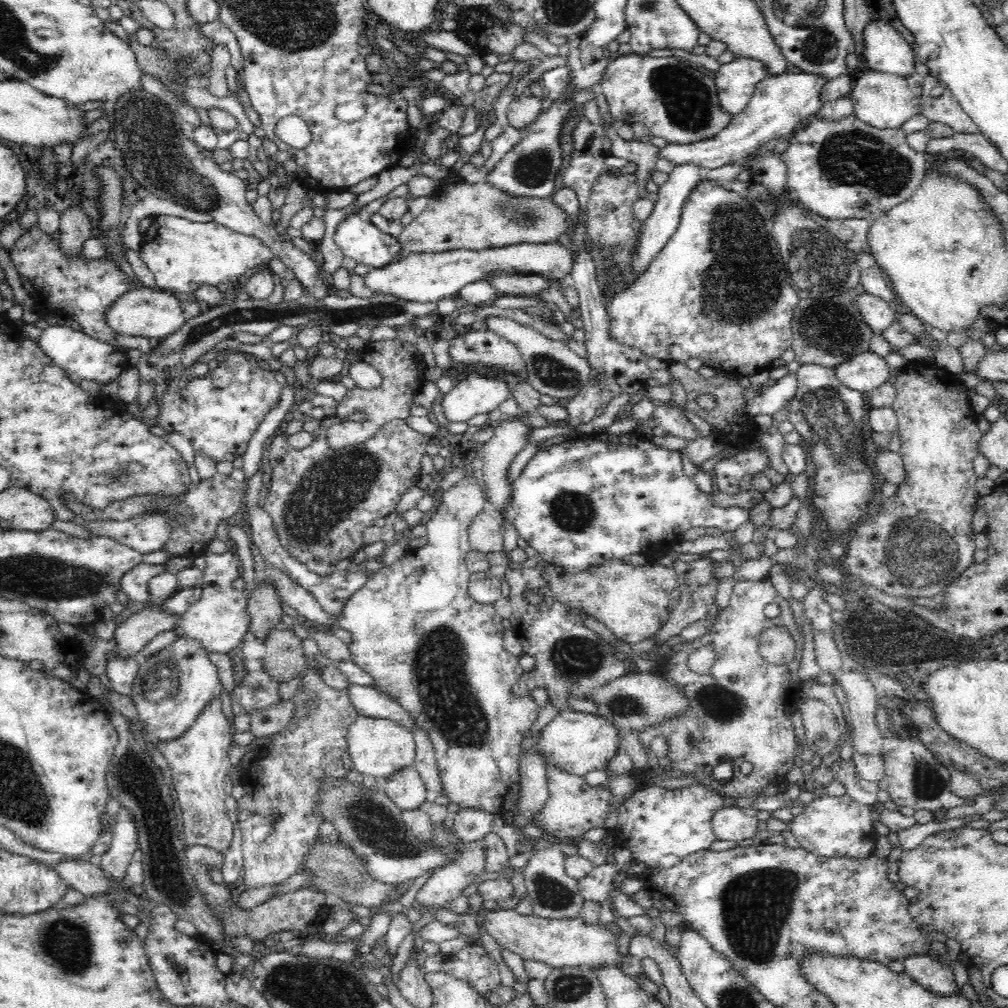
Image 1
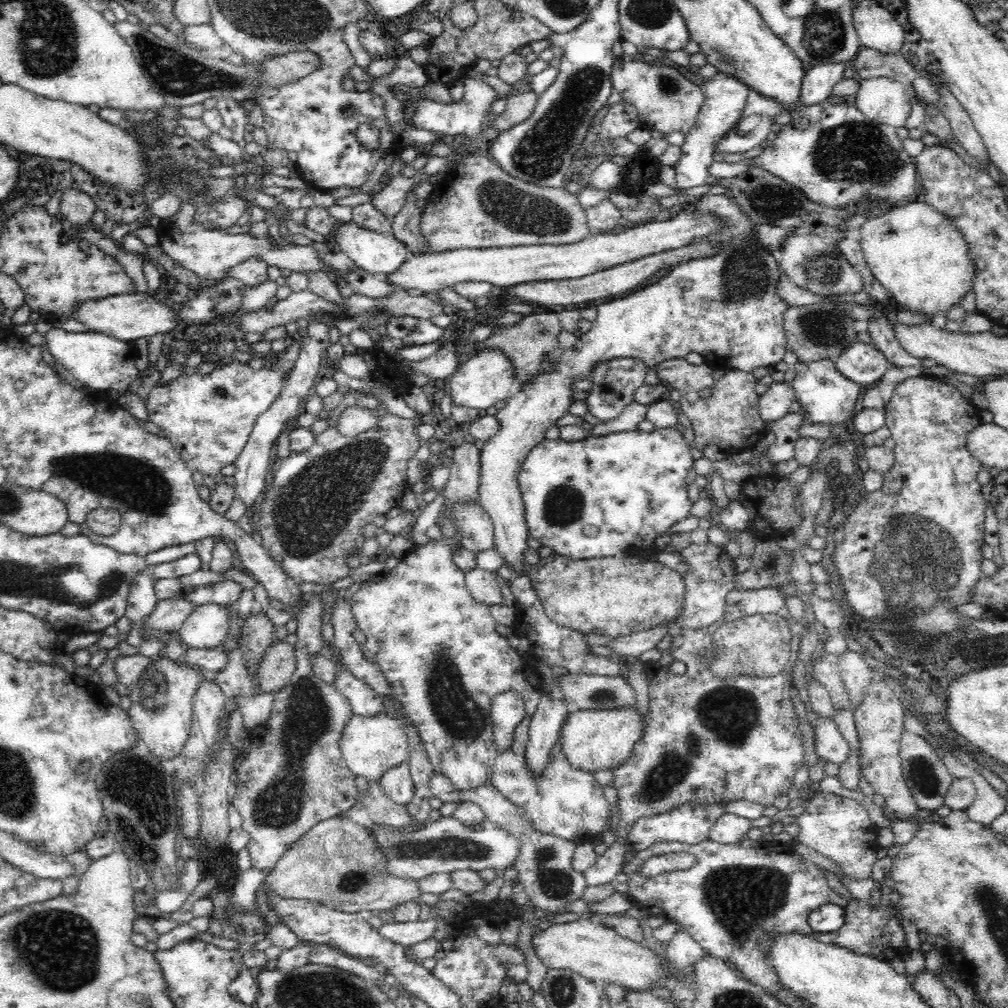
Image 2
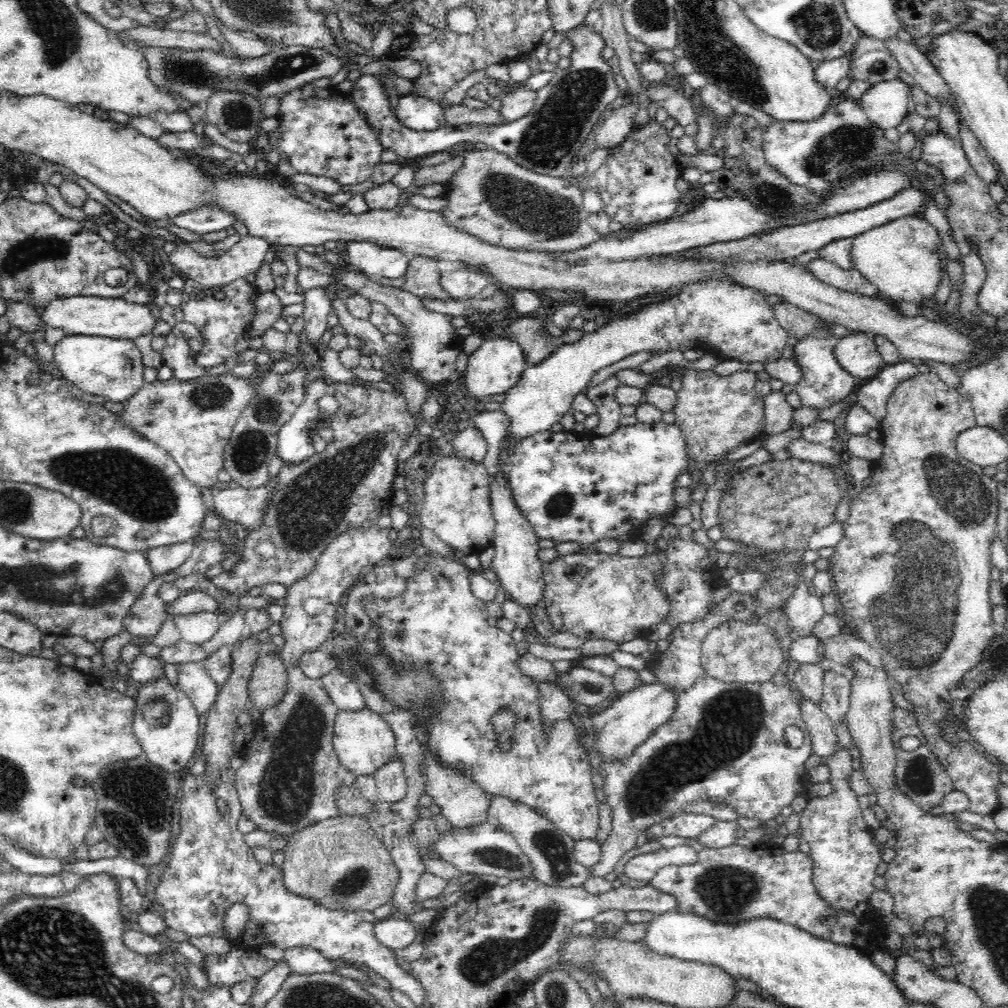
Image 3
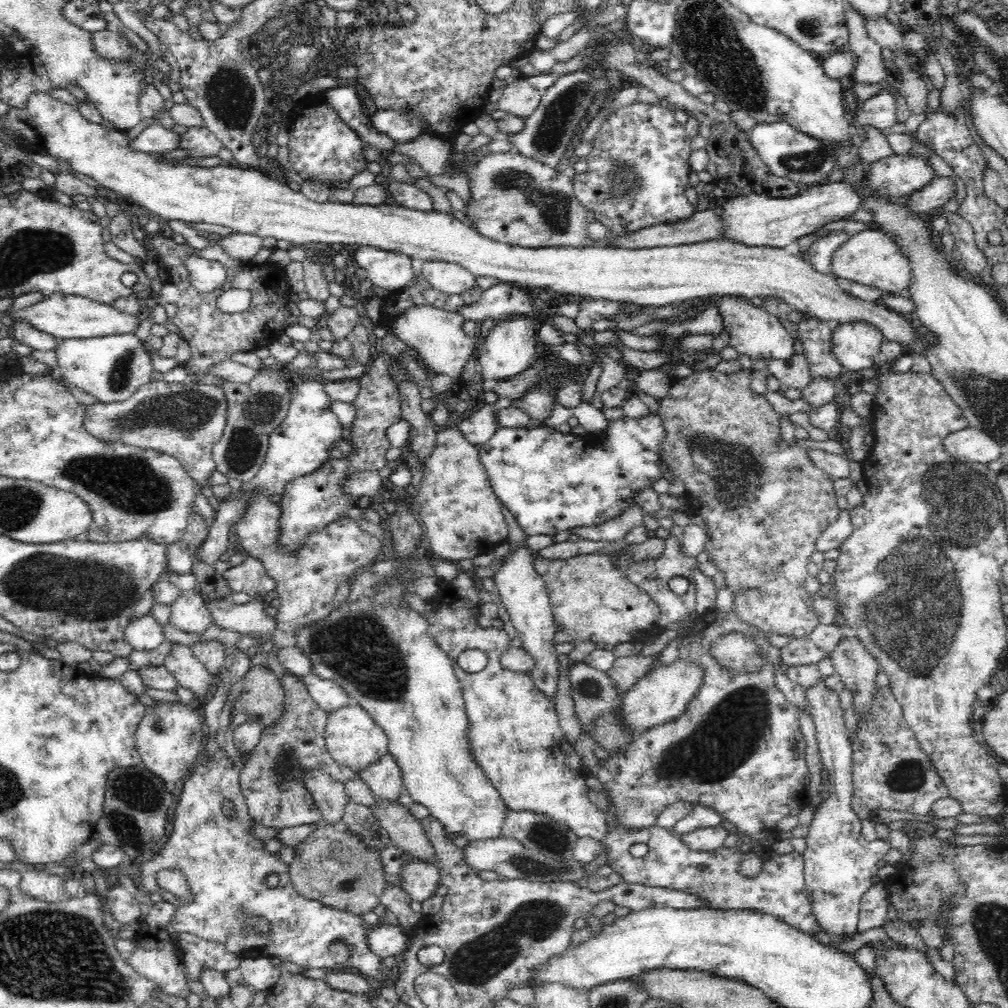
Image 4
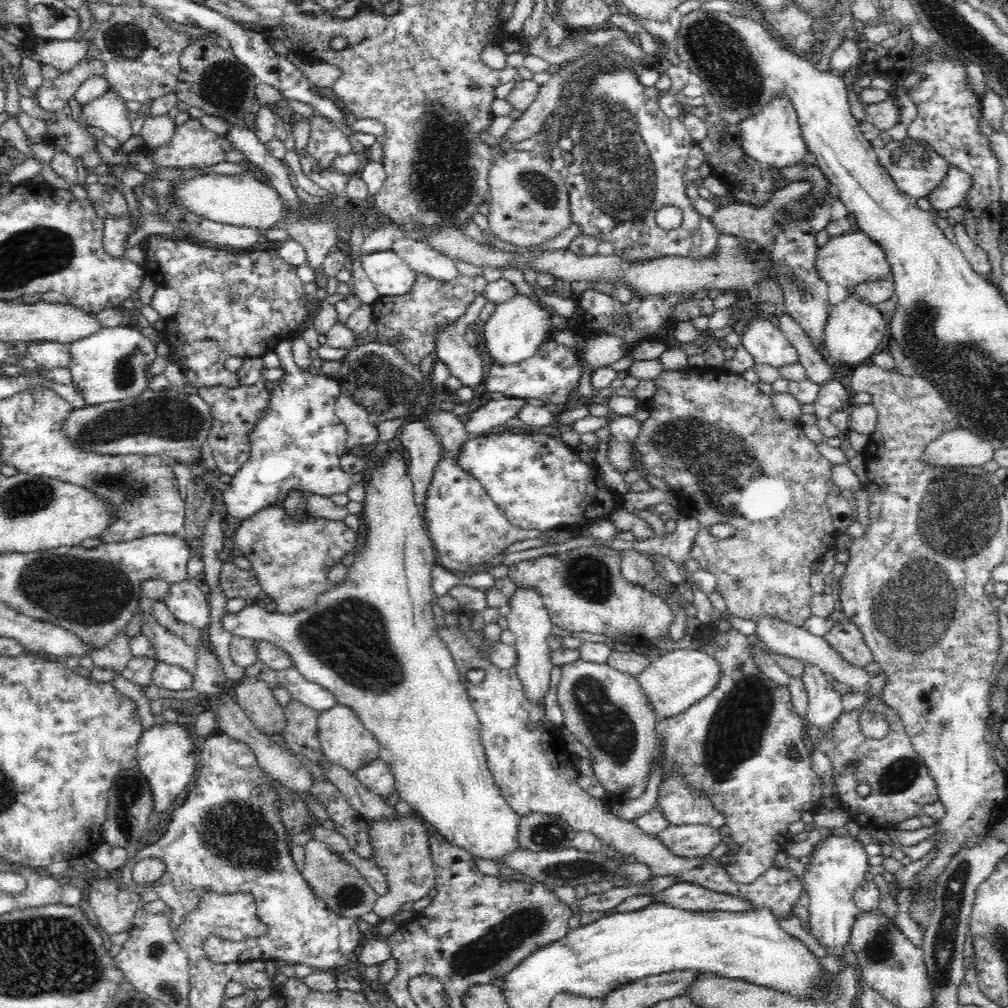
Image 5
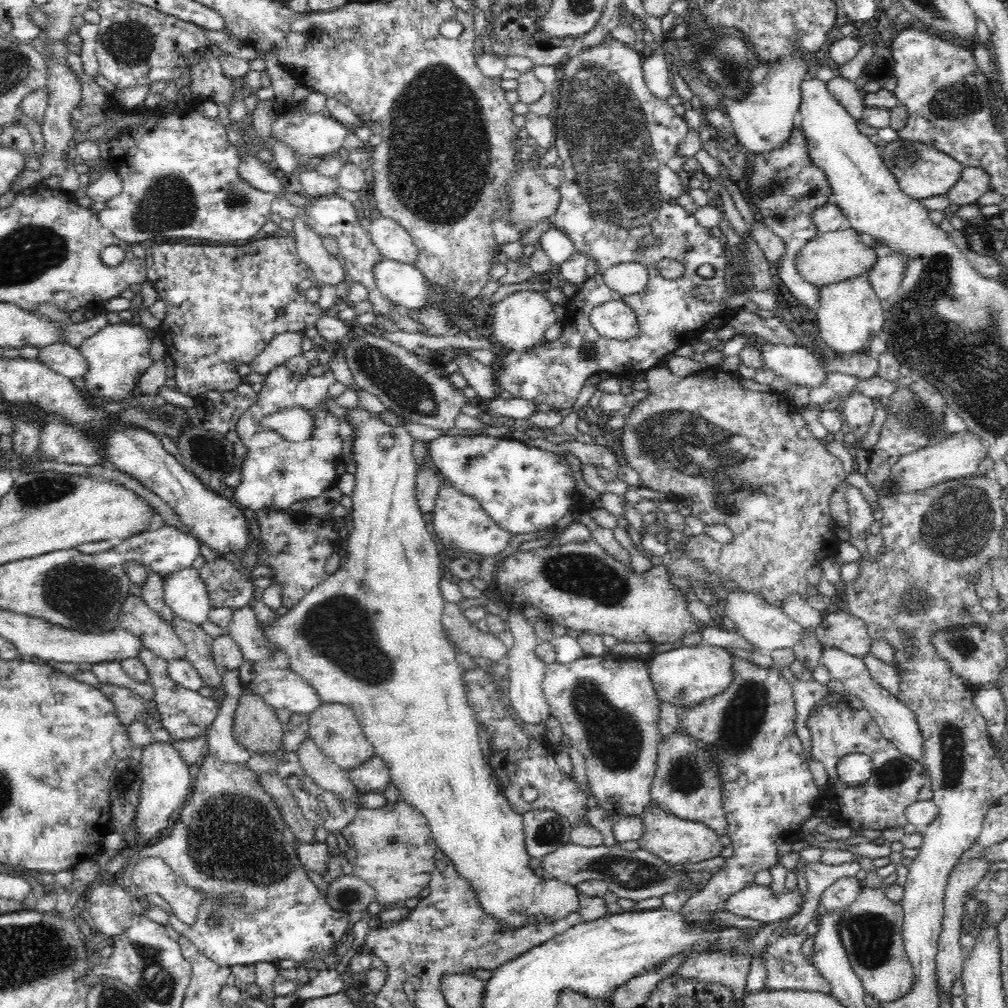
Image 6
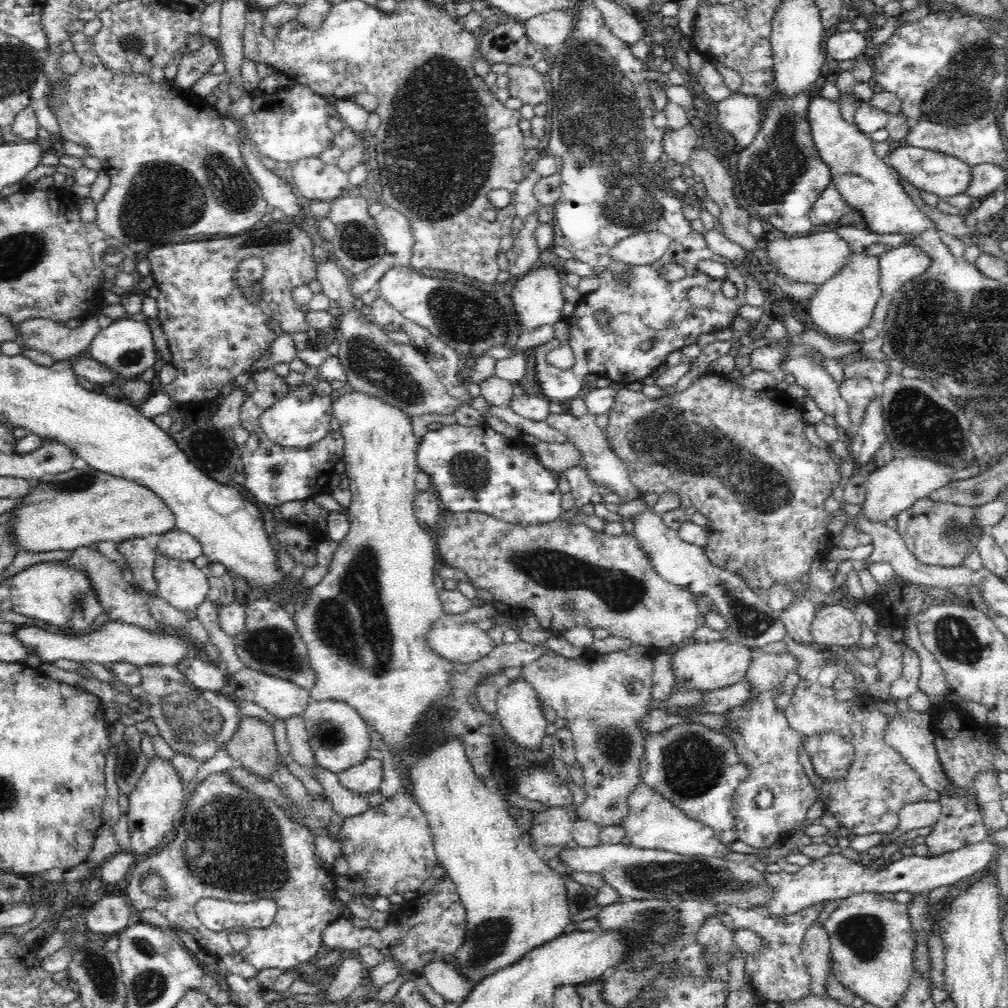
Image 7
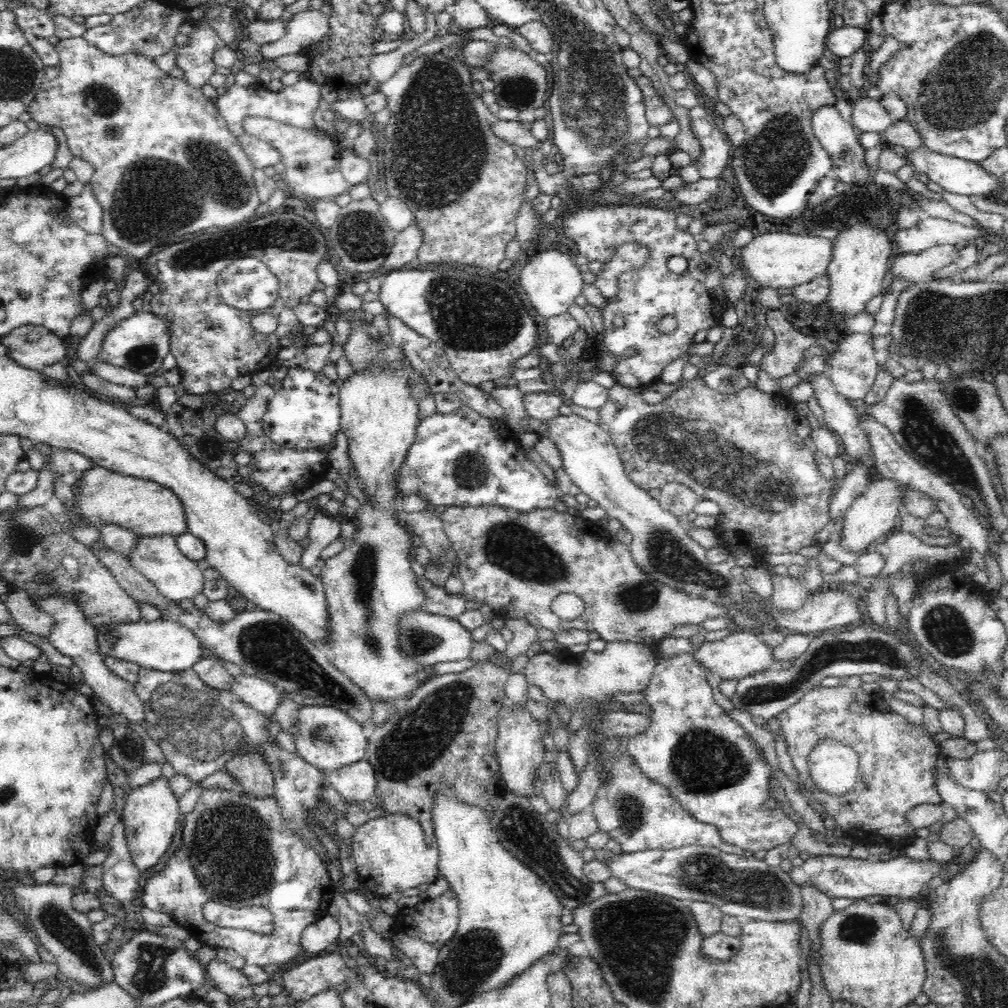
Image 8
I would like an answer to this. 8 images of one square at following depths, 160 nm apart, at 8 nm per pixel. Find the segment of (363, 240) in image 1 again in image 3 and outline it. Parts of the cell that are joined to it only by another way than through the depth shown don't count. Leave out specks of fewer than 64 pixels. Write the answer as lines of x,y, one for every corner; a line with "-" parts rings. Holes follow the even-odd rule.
347,242
348,254
344,263
368,276
398,278
407,272
412,256
398,249
386,249
372,242

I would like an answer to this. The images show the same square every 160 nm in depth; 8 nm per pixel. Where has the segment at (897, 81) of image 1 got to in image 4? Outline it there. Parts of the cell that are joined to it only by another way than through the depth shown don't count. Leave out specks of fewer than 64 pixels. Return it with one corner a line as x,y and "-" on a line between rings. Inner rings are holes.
881,89
874,98
859,105
857,116
863,125
867,124
883,132
896,124
897,110
892,92

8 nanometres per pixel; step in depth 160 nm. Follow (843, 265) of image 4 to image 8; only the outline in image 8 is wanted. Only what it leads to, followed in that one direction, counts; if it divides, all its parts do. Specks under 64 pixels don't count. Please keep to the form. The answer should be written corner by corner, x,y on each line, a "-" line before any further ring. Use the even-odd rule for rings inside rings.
773,230
758,234
742,250
743,273
752,276
758,284
773,289
795,287
827,274
829,260
832,258
832,239
808,235
808,232
792,230

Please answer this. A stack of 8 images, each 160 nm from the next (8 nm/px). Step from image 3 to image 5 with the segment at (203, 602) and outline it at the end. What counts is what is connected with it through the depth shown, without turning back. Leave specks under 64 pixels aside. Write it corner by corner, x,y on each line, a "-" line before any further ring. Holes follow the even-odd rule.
390,450
390,452
384,452
382,454
382,458
380,458
380,462
376,464
376,468
372,468
370,470
370,476
368,476
368,484
366,484
366,492
368,492
368,496
366,496
366,502
364,502
364,526
366,526
366,530
368,530
368,536
366,536
366,542
364,542
364,548
360,550
360,554
355,556
356,562
354,562
354,566
348,570
348,576
346,576
346,580
340,584
340,586
334,586
334,588
329,588
328,591
321,592
320,595
317,596
316,600
313,602
314,606
310,608
306,608
302,611
297,611
295,614
288,615
288,614
279,614
275,612
267,612
264,606
260,606
255,602
252,606
246,606
242,608
240,612
236,612
236,614
229,614
226,612
224,616
222,616
222,627
224,630
228,631
228,633
232,634
232,636
241,636
242,638
252,639
254,640
262,640
268,641
272,644
280,647
284,650
285,654
289,657
289,660
292,660
292,664
294,667
300,671
301,676
306,678
309,682
315,683
316,685
322,686
326,691
333,695
334,701
337,702
338,705
342,706
349,706
353,711
356,711
358,717
362,723
364,723
364,728
368,729
368,732
372,733
372,736
376,737
377,746
379,749
379,757
386,762
386,764
390,767
392,774
394,774
395,780
395,790
400,795
401,800
408,802
415,812
419,814
424,820
426,820
428,825
432,825
434,829
437,830
437,833
441,835
441,837
448,841
448,844
456,845
457,848
464,849
465,852
470,852
474,858
478,856
478,858
486,858
486,860
500,860
500,858
508,858
512,852
515,852
516,849
519,848
518,839
518,826
520,815
516,814
516,811
511,809
511,806
507,803
507,800
503,797
501,790
496,786
495,778
493,774
490,772
490,769
487,765
487,760
485,759
485,746
482,744
482,739
480,736
481,731
481,724
479,718
477,717
476,711
473,709
472,703
470,701
469,695
467,694
467,690
461,685
459,670
457,664
455,663
455,659
451,655
451,651
447,647
446,643
439,637
439,628
436,625
434,612
432,609
432,588
430,588
430,582
432,582
432,566
437,563
437,556
434,556
433,543
430,541
430,537
428,536
427,529
425,528
425,522
423,521
422,515
422,508
417,504
415,501
415,494
413,489
413,482
409,476
406,476
406,462
404,462
404,458
402,458
402,452
398,452
398,450

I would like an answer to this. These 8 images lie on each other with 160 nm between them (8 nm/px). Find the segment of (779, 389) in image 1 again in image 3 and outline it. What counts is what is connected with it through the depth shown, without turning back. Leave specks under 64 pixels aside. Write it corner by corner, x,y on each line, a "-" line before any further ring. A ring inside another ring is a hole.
772,391
764,399
764,431
768,435
778,434
788,430
791,425
791,418
795,409
786,401
786,394
779,391

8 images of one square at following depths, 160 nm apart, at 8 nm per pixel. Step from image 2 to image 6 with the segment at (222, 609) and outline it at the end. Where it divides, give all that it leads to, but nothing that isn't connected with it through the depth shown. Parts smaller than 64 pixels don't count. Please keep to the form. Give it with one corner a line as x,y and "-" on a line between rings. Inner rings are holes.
185,567
184,570
165,575
163,596
165,605
176,617
198,626
209,623
210,598
196,568

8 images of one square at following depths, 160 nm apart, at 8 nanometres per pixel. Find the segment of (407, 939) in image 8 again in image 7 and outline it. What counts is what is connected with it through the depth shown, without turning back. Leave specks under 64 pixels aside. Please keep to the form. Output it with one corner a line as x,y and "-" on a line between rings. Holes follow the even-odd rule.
439,958
425,963
423,975
436,994
443,996
447,1002
460,1004
470,994
472,986
469,980
459,976
456,968

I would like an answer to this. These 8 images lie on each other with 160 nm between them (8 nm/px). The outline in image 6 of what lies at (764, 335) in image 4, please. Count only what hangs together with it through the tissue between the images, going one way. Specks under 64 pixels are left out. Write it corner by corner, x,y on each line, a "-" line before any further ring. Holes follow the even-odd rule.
770,342
763,345
758,345
763,366
777,375
785,375
791,384
814,388
827,380
826,369
821,365
821,359
803,347
784,344
773,346

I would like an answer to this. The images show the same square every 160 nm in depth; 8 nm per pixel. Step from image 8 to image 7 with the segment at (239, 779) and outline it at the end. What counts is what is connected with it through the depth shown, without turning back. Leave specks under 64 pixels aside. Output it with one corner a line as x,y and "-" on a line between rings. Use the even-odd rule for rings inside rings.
256,717
243,718
238,732
227,742
226,749
232,760
261,780
272,778
281,761
272,725

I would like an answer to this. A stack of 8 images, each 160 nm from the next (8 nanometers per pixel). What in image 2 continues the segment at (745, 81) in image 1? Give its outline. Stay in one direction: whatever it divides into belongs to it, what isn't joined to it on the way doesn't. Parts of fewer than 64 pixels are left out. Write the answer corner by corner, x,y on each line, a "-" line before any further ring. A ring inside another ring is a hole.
717,73
711,80
708,80
703,86
704,105
695,126
686,135
686,141
682,148
682,155
675,164
675,185
676,196
682,196
680,190
688,190
694,186
706,184
708,178
708,167
712,164
712,155
718,142
726,138
726,134
736,126
736,122
742,117
744,108
747,104
748,96
752,93
746,85
734,81
728,74

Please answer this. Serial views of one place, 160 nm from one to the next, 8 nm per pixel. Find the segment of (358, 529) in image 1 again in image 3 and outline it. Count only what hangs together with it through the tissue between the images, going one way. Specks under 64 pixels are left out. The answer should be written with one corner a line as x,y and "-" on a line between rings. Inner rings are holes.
336,383
336,400
339,407
330,414
333,440
325,450
299,463
281,465
278,484
271,494
263,525
255,532
249,532
242,543
242,559
230,572
218,574
212,583
224,591
240,598
254,587
278,583
290,587
298,579
305,578
316,566
328,542
346,527
361,526
368,520
368,514
376,508
389,506
392,482
396,476
398,452
406,444
408,436
416,431
415,420
408,411
408,403
400,392
365,389
361,385

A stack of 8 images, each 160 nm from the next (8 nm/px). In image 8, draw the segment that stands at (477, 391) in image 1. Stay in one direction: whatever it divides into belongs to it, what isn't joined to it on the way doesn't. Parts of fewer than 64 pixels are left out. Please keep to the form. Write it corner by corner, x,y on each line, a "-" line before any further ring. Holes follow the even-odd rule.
536,252
522,269
518,287
541,317
552,318
564,314
575,303
576,297
582,294
582,284
585,282
582,272
583,270
572,262
570,255
564,252

